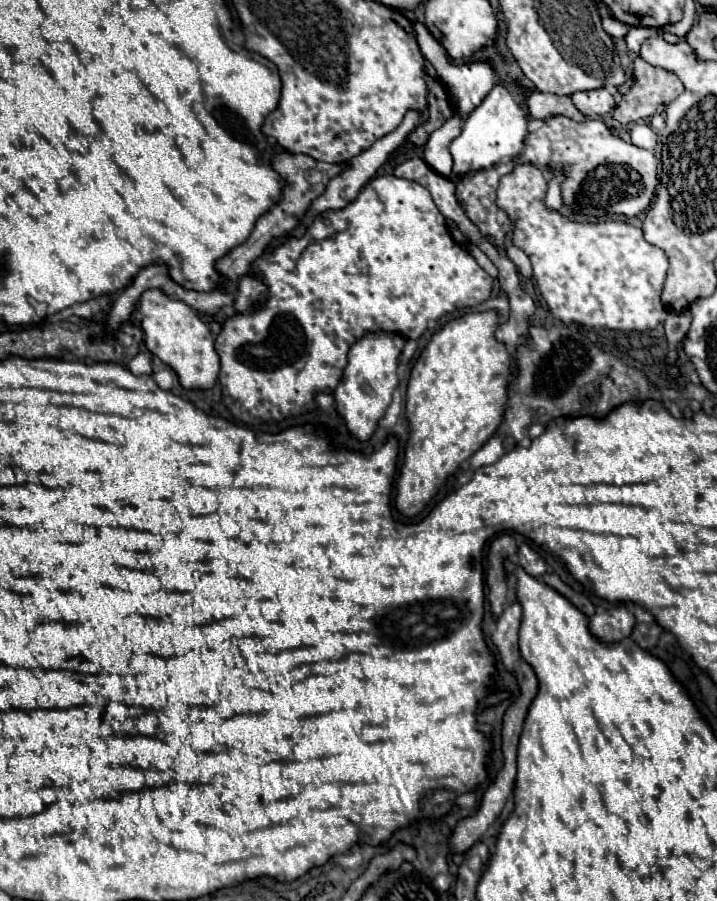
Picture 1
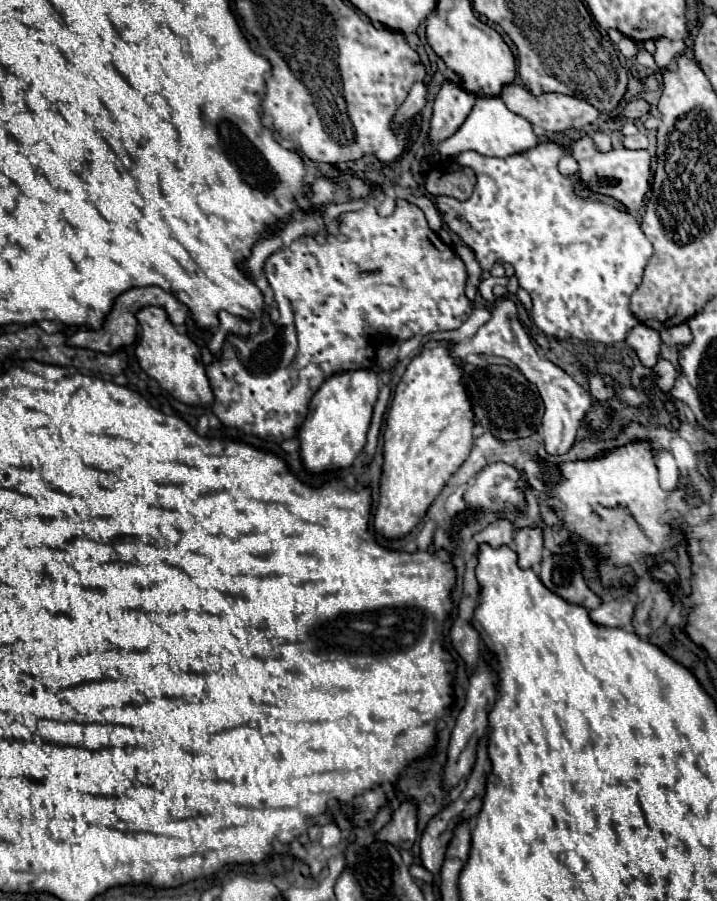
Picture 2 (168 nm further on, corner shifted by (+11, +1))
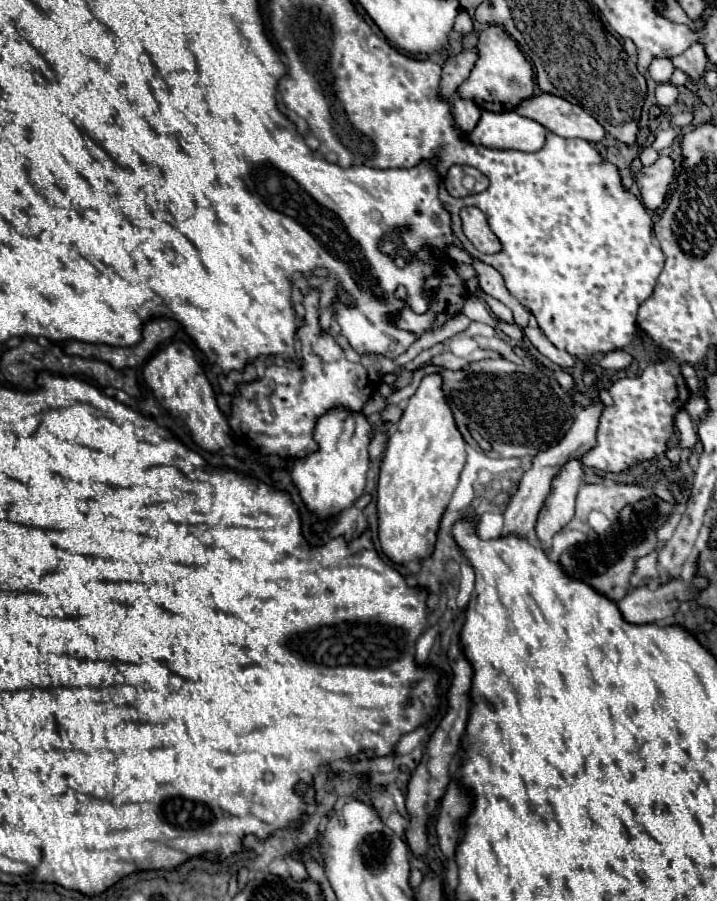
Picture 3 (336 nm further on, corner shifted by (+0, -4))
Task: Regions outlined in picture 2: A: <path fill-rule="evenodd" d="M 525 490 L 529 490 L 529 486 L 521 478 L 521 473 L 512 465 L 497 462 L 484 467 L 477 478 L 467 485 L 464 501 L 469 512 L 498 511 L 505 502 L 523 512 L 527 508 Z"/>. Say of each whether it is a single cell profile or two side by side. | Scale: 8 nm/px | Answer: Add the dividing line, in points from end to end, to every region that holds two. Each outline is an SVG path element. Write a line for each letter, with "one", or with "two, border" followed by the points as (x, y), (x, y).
A: one

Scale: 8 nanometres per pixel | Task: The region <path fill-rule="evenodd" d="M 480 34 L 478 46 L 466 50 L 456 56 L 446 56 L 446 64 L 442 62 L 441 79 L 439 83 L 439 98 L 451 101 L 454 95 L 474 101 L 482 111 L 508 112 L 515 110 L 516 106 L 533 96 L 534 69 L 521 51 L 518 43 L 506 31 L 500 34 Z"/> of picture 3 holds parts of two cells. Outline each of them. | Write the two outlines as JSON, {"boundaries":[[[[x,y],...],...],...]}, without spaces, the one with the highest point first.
{"boundaries":[[[[498,31],[500,34],[487,34],[488,32],[480,34],[476,63],[468,78],[458,86],[456,94],[474,101],[482,111],[498,113],[515,110],[520,102],[533,96],[534,69],[530,59],[506,31]]],[[[477,49],[462,51],[456,56],[446,56],[445,59],[446,64],[442,62],[439,98],[450,102],[476,63]]]]}

